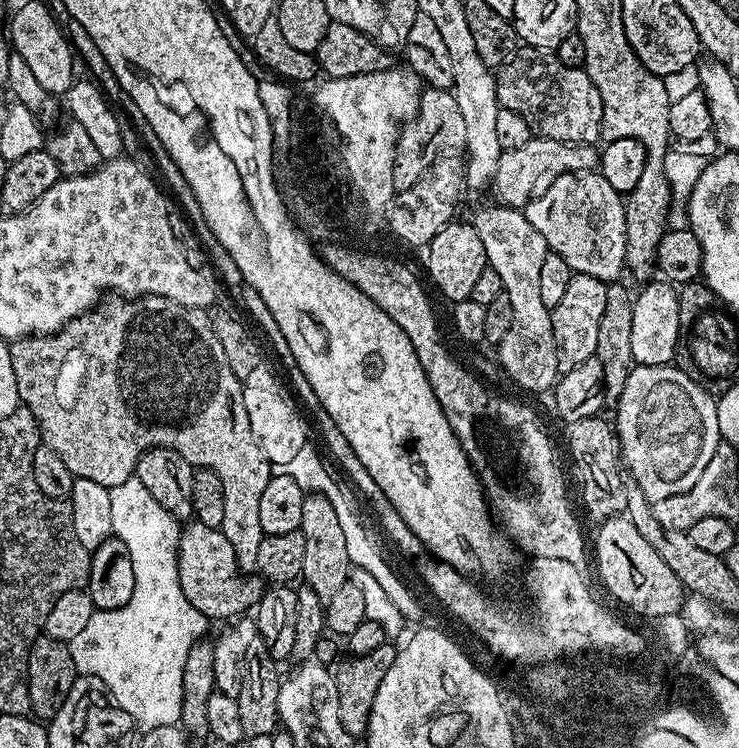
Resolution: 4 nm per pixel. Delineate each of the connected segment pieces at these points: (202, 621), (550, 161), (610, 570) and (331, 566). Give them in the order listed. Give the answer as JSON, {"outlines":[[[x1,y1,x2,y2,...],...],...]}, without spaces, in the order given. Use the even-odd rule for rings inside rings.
{"outlines":[[[135,478,110,489,110,518,115,539,124,543,134,566,134,594,130,594,130,602,126,602,126,606,109,612,93,611,90,622,86,622,85,628,70,641,68,649,74,658,77,673,99,678,112,703,133,720,137,729,149,732,158,726,179,725,184,701,182,674,186,670,186,658,193,646,205,639,204,631,210,627,208,617,194,610,186,594,182,594,176,561,182,528,176,517,158,506,154,494,150,494,142,481]],[[533,136,515,150,502,150,492,179,492,187,505,207,525,207,545,185,566,172,593,171,599,167,599,151,595,145,566,143]],[[621,514,603,521,596,532,596,554,594,550,594,568,600,571,600,580,604,583,604,588,620,604,625,604,632,612,637,612,640,616,674,616,681,611,686,599,686,589,681,584,680,579,658,558,658,550,642,538,641,532,634,526,634,522,628,520,627,515]],[[307,493,302,502,302,522,299,531,305,539,305,557,302,560,303,570,301,572,303,583,310,590,314,590,314,594,318,594,320,600,327,602,334,598,334,594,338,594,338,590,342,590,344,584,349,583,352,572,346,547,346,536,343,533,334,506,321,495]]]}

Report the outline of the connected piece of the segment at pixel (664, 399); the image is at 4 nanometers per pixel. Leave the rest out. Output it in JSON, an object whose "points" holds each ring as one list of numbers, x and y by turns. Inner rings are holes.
{"points":[[635,365,630,378,626,378,626,390,614,405,623,467,651,501,686,494,722,443,714,396,699,379,691,380,676,367]]}

